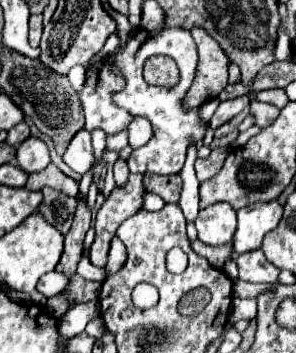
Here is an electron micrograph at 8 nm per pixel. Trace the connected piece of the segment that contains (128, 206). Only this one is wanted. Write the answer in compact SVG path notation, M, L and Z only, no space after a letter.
M130 174L124 188L114 188L110 198L102 204L96 216L96 240L90 248L90 262L104 268L108 260L110 240L114 238L118 226L142 208L142 174Z

